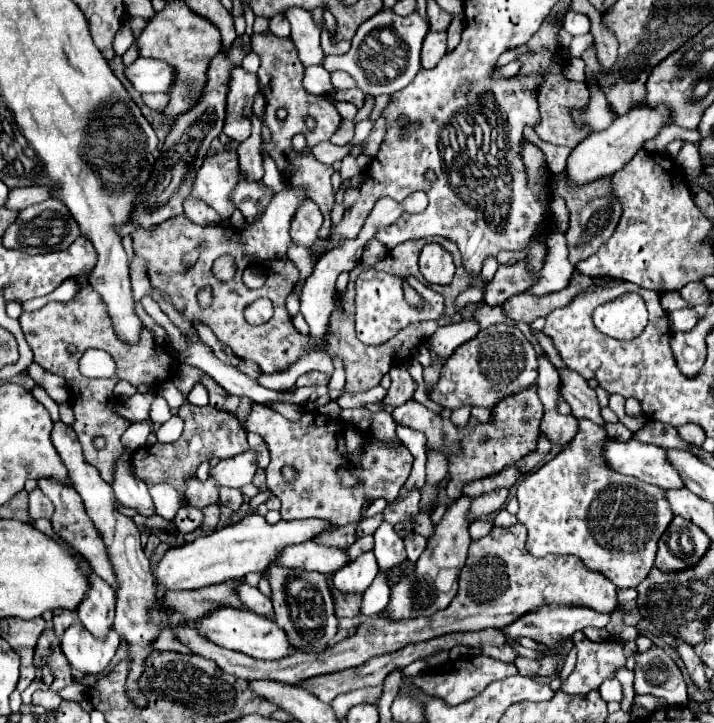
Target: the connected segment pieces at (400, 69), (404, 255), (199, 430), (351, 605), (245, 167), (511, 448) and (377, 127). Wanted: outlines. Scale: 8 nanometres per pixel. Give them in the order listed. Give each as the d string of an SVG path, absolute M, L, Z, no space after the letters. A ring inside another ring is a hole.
M382 9L378 11L372 19L364 21L354 39L352 39L352 47L346 55L330 55L330 57L324 57L322 65L326 71L346 71L350 73L356 83L358 83L358 89L362 89L364 93L368 95L392 95L400 89L404 89L414 77L416 73L420 71L420 49L422 49L422 41L428 33L428 23L420 17L420 15L408 15L408 17L402 17L402 15L396 15L392 9ZM384 27L390 27L394 31L394 35L400 39L400 43L396 45L384 45L384 43L370 43L370 35L378 33L380 29Z
M416 239L416 243L400 243L398 257L394 259L392 255L388 255L382 261L382 269L388 273L394 273L394 275L412 275L420 279L420 282L426 283L418 269L418 255L424 245L426 245L426 239Z
M184 403L180 409L180 415L184 419L184 431L182 437L176 443L156 443L156 445L146 445L140 447L132 453L132 471L138 479L142 479L148 487L158 485L158 483L168 483L176 487L180 493L182 505L188 505L184 499L184 487L188 485L188 479L196 475L196 469L208 461L208 457L232 457L238 453L244 453L248 449L246 441L246 431L244 427L236 421L234 415L218 411L210 405L206 407L196 407L192 403Z
M332 589L334 601L336 601L336 617L358 617L362 595L342 595L336 589Z
M252 117L252 135L248 141L238 145L238 153L240 153L240 169L244 173L246 181L260 181L264 175L262 169L262 137L260 137L260 127L262 121L258 117Z
M532 385L532 387L500 401L492 411L490 421L484 425L480 425L476 421L468 421L468 425L464 429L458 429L450 419L442 419L440 415L436 415L434 411L430 411L422 403L418 403L416 399L408 399L404 405L396 407L392 411L392 417L396 423L400 423L404 427L422 431L428 437L426 447L438 449L448 457L450 481L448 481L446 493L450 499L458 499L462 495L462 487L466 483L494 475L504 465L516 463L524 455L528 455L536 449L536 441L540 435L538 425L540 425L542 413L544 413L544 407L536 395L536 385Z
M378 117L378 119L376 119L376 123L374 123L374 129L370 131L370 135L368 135L368 139L366 139L366 149L364 149L364 153L366 153L366 155L374 157L374 155L378 153L380 143L382 143L382 139L384 139L384 131L386 131L384 117Z

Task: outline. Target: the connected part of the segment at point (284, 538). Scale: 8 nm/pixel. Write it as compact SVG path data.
M246 515L242 521L226 525L210 535L196 537L192 543L184 543L182 547L170 547L154 567L156 587L160 591L200 589L230 579L242 579L250 571L266 571L270 559L274 559L278 549L292 543L308 541L326 529L332 529L332 525L322 519L278 521L270 525L262 515Z

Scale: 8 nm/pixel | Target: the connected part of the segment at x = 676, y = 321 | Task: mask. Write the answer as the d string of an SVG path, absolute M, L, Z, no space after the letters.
M692 307L670 313L670 327L672 327L674 333L690 331L696 325L696 321L698 321L698 315L692 311Z

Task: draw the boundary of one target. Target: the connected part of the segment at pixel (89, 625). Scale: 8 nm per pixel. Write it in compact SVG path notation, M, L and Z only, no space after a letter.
M70 549L70 551L76 555L78 567L90 583L88 595L86 595L84 603L80 603L80 607L78 607L80 623L96 637L104 637L106 631L112 627L112 619L114 619L114 603L116 603L114 591L112 591L112 587L108 587L108 583L100 581L96 571L92 571L92 565L78 551L74 551L74 549Z

